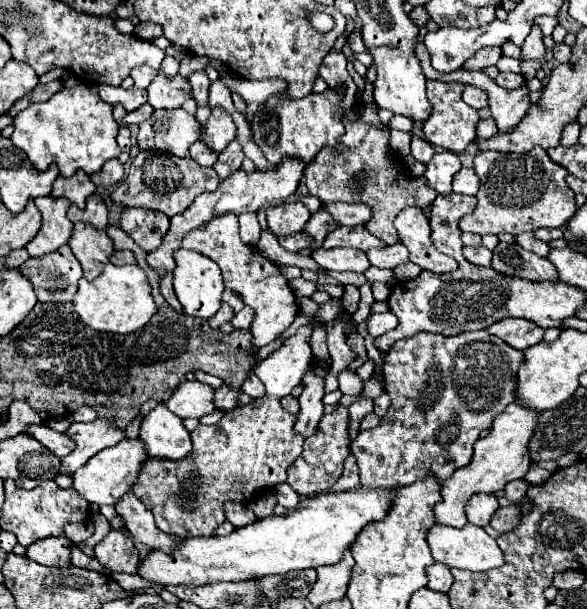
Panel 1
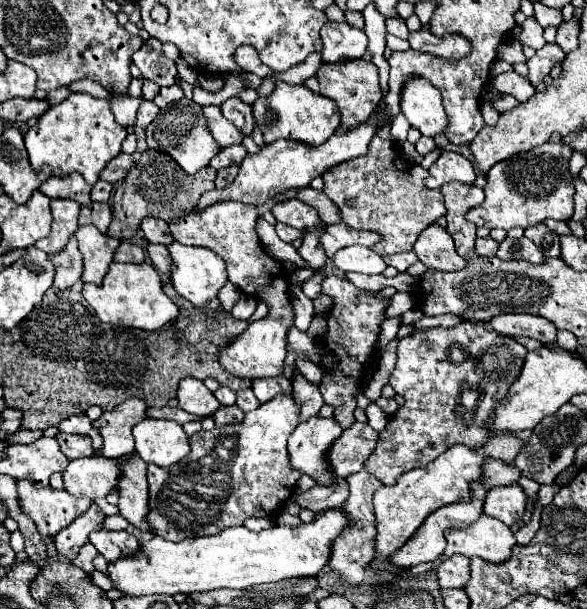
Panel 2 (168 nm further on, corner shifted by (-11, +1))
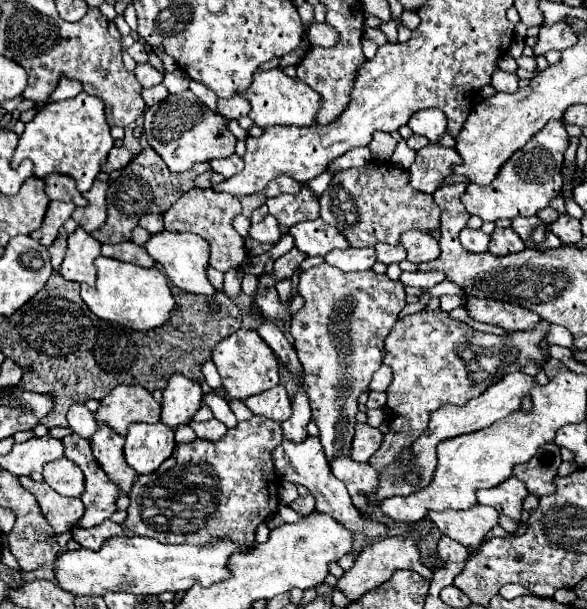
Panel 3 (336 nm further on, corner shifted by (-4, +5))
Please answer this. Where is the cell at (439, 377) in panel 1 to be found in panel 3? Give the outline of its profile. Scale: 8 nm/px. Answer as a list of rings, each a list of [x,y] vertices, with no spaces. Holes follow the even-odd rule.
[[[422,310],[418,314],[412,314],[412,316],[398,320],[396,326],[392,328],[392,332],[388,334],[386,354],[382,360],[386,366],[392,368],[392,374],[394,374],[394,380],[386,390],[386,394],[388,394],[386,408],[392,410],[392,420],[388,424],[390,430],[388,430],[388,434],[384,434],[384,440],[382,440],[376,456],[372,456],[368,460],[368,464],[376,472],[384,472],[384,468],[394,462],[406,464],[406,466],[412,464],[412,460],[414,460],[412,444],[428,426],[430,412],[436,412],[440,406],[446,406],[446,404],[462,406],[468,400],[480,396],[480,392],[484,392],[492,384],[496,384],[508,372],[520,370],[520,366],[532,366],[534,360],[540,360],[538,342],[548,334],[548,326],[550,324],[544,322],[540,328],[534,328],[532,332],[510,332],[506,336],[494,336],[494,334],[474,330],[468,324],[450,318],[450,314],[446,314],[442,310],[438,310],[438,312],[424,312]]]

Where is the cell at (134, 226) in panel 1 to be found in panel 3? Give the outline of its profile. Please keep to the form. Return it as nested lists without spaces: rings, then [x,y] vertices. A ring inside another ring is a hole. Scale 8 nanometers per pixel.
[[[146,214],[140,218],[140,226],[144,230],[148,230],[150,234],[160,234],[164,232],[164,222],[162,222],[162,216],[160,214]]]

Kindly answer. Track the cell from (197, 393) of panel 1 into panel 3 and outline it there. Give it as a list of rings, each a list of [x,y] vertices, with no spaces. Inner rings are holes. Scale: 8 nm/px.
[[[174,374],[164,390],[160,422],[164,422],[170,428],[190,422],[196,410],[200,408],[200,400],[202,400],[200,384],[186,378],[184,374]]]

